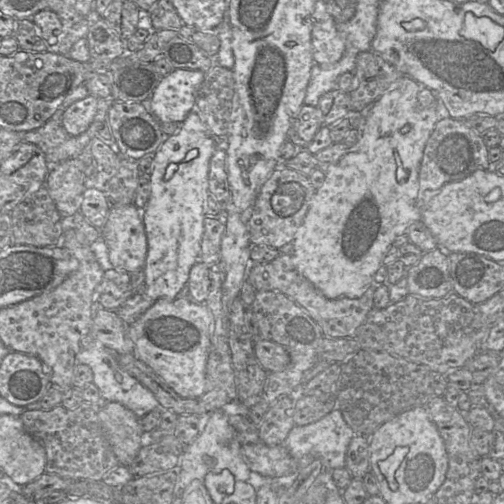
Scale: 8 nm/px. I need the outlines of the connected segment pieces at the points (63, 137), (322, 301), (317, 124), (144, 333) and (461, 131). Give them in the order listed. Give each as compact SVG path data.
M85 84L78 86L74 91L72 91L64 99L64 101L58 107L56 112L43 126L35 130L22 133L23 141L37 145L43 151L46 157L46 160L50 165L57 165L61 163L62 161L66 161L68 159L76 158L82 155L84 149L90 143L91 139L98 136L98 131L103 121L107 118L108 110L115 102L115 100L113 99L111 95L104 98L99 98L98 105L97 105L97 112L88 129L80 135L72 136L69 133L67 133L63 127L63 124L62 124L63 113L70 105L88 96L89 96L89 91L87 87L85 86Z
M279 254L267 264L251 264L246 280L256 291L278 291L301 306L309 316L320 326L325 337L355 338L358 328L365 322L368 313L374 308L374 293L379 284L375 281L365 293L356 299L327 299L308 279L306 279L294 264L292 254Z
M304 104L292 121L288 130L288 140L298 148L306 148L322 126L321 110L317 106Z
M190 298L157 300L134 323L128 325L129 338L134 343L133 355L150 367L180 397L198 399L210 390L206 378L206 364L212 339L212 314L205 304Z
M446 118L438 121L426 143L420 171L419 171L419 208L420 210L430 199L449 182L461 181L479 169L488 170L488 148L485 145L482 135L467 125L465 120Z

